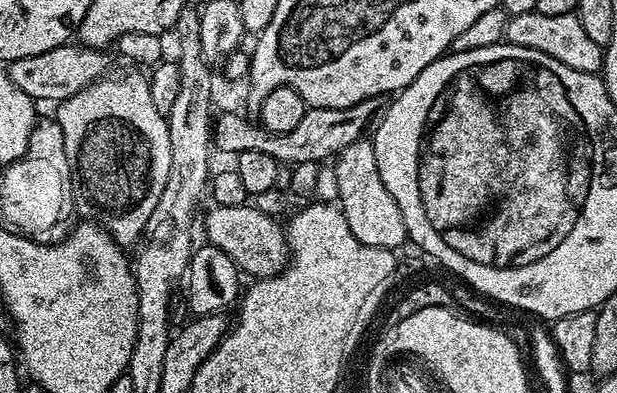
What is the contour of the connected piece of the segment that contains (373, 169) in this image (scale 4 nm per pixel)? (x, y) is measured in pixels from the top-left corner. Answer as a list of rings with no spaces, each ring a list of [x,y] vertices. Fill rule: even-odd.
[[[361,139],[344,147],[333,162],[333,167],[336,173],[336,183],[339,184],[336,201],[348,223],[348,231],[352,231],[352,235],[356,235],[356,239],[360,239],[360,243],[364,243],[368,247],[401,250],[401,245],[407,244],[408,241],[404,215],[400,215],[400,207],[396,207],[396,199],[392,199],[392,195],[388,195],[388,187],[384,187],[384,179],[380,179],[380,167],[376,167],[373,140]]]

